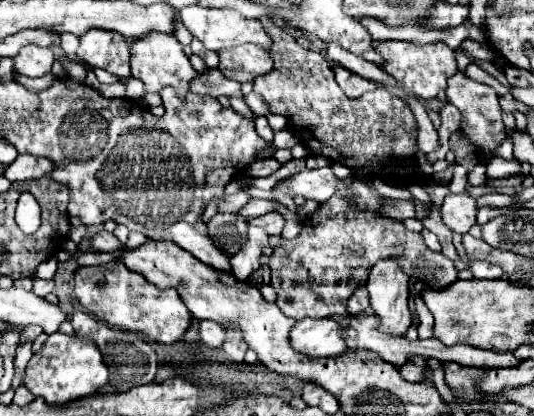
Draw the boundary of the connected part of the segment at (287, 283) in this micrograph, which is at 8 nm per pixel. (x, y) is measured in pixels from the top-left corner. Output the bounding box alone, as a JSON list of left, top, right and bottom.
[269,194,459,320]

